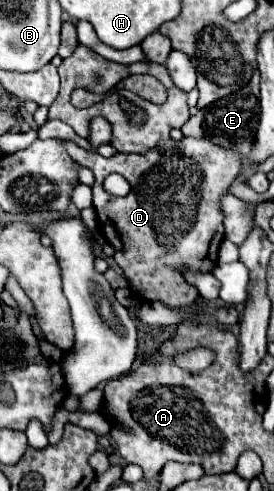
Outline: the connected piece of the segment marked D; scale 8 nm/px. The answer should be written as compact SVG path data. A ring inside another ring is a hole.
M168 138L158 142L158 146L154 146L154 150L148 150L146 154L116 154L112 158L104 158L100 154L88 152L78 144L74 144L72 140L66 140L66 150L70 152L70 158L74 162L94 172L96 182L92 184L92 198L94 198L94 208L100 222L98 230L100 234L104 234L108 244L114 246L116 250L114 262L122 268L124 276L132 282L136 294L142 300L158 300L170 308L186 308L194 304L198 294L182 278L178 268L190 266L192 270L204 272L216 266L220 242L224 240L224 224L222 224L224 212L220 206L220 198L228 194L228 188L232 186L236 174L240 172L242 156L198 138L182 138L180 142L174 142ZM112 172L128 180L130 184L128 196L118 198L104 192L102 182Z

